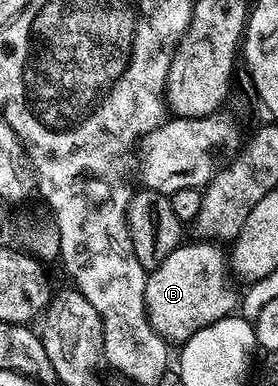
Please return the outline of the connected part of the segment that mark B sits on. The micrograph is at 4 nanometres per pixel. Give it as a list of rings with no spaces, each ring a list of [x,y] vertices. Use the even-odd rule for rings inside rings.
[[[197,238],[194,244],[182,242],[178,244],[158,268],[152,269],[145,278],[145,309],[149,315],[149,321],[154,330],[173,346],[180,346],[186,340],[192,338],[199,330],[219,322],[224,316],[234,315],[239,304],[239,292],[233,289],[229,281],[231,264],[227,259],[220,243],[210,242],[205,238]]]

